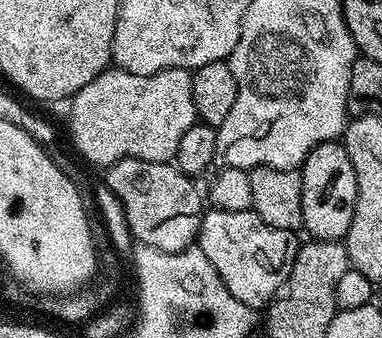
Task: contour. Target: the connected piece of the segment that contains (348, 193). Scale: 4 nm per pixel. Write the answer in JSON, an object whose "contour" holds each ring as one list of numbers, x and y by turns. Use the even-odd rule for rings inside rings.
{"contour":[[341,142,321,143,308,153,300,168,302,177,302,226,311,240,345,240,356,213,356,169,348,161,348,153]]}

